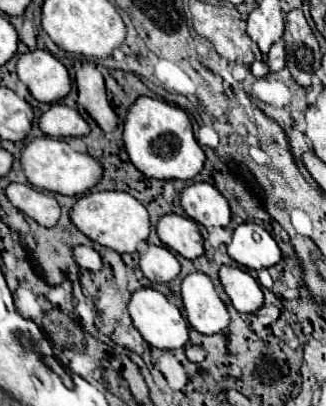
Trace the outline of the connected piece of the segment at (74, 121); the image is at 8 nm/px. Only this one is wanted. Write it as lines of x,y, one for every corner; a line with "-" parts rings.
53,103
39,117
39,129
49,137
81,137
89,133
87,121
63,103

